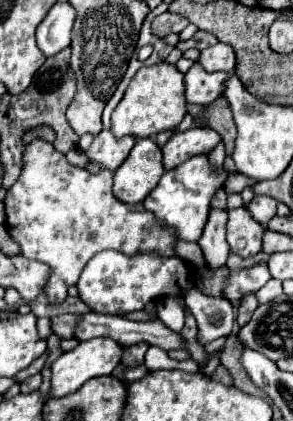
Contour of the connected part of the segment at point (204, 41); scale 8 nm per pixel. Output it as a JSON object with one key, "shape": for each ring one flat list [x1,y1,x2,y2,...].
{"shape":[[197,30,195,32,195,36,191,38,191,40,185,40,185,42,179,42,177,44,177,48,183,52,183,50,189,50,189,48,197,48,197,50,205,50,205,48,209,48,209,46,213,46,213,44,217,44,219,40,213,36,213,34,209,34,209,32,203,32,203,30]]}

